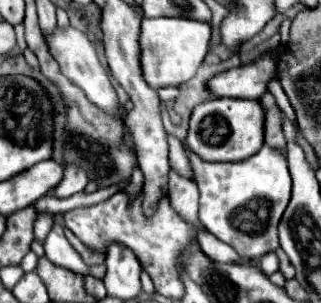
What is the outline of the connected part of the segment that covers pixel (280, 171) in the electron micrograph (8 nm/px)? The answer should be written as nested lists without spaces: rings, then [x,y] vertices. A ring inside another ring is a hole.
[[[262,147],[256,155],[238,161],[238,163],[208,163],[198,155],[188,151],[188,157],[194,167],[196,185],[200,189],[200,221],[202,225],[214,233],[220,241],[232,245],[236,253],[244,259],[260,259],[264,253],[274,251],[278,247],[278,221],[290,201],[290,173],[284,151],[274,151],[270,147]]]

